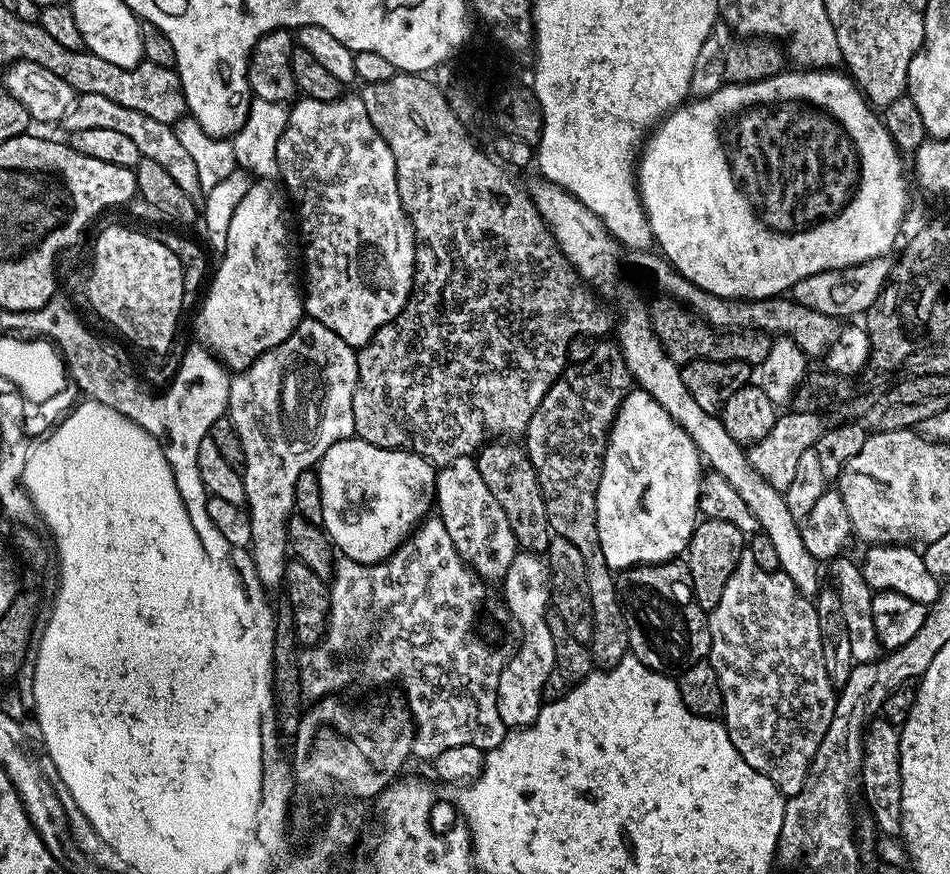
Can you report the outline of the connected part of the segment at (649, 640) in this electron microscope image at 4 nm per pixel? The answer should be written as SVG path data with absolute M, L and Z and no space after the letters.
M683 559L627 569L619 577L618 591L624 606L631 655L637 656L647 668L676 674L707 661L712 645L708 617L694 598L690 570Z

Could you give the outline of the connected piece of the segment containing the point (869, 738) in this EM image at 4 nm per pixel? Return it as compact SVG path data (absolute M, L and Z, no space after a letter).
M883 718L867 725L864 734L864 757L859 783L864 788L867 813L885 837L899 837L902 830L902 766L900 765L900 729Z

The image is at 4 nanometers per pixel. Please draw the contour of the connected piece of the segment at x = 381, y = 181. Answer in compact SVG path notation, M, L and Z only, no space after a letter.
M344 94L341 95L339 100L309 100L307 98L300 98L288 108L288 121L286 122L285 129L282 130L281 137L278 139L277 162L277 170L279 172L278 176L282 181L283 187L286 189L287 195L290 197L291 203L294 205L295 219L296 216L298 219L300 219L300 232L298 228L298 240L299 243L300 240L302 243L304 243L304 268L302 264L302 272L303 275L304 272L306 275L308 275L308 288L306 284L306 291L302 296L302 303L304 305L305 313L307 313L311 319L322 322L322 326L326 326L330 330L334 330L334 334L338 334L338 338L342 338L342 342L346 342L352 348L357 350L365 348L365 346L374 338L374 334L377 332L377 330L379 330L382 326L389 324L389 322L392 321L392 319L394 319L396 315L404 309L406 302L408 301L408 295L412 292L412 279L416 273L416 235L412 232L412 224L410 221L408 221L408 216L404 212L402 202L398 198L398 182L396 181L394 154L390 150L390 146L386 146L386 142L382 138L382 134L378 134L378 130L374 130L374 122L370 122L370 114L366 114L366 106L360 101L359 95L352 94L352 96L348 96L348 94Z

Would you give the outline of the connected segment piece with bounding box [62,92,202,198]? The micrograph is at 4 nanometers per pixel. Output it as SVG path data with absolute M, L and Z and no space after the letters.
M79 93L71 110L64 115L62 127L65 128L65 133L71 134L78 130L91 130L93 126L97 130L118 130L128 135L138 146L141 157L154 158L154 162L162 165L170 173L170 178L174 178L174 182L178 182L178 186L186 190L188 196L196 198L201 195L194 159L190 158L190 154L176 137L176 129L173 125L154 122L154 118L146 118L146 114L138 110L130 110L127 106L118 106L118 102L110 102L110 98L102 94Z

